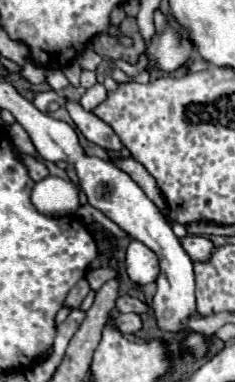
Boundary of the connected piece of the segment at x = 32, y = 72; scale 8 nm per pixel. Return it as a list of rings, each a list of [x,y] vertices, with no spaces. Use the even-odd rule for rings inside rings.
[[[27,62],[23,66],[23,70],[19,72],[19,76],[29,80],[31,84],[45,84],[45,68],[41,64],[35,64],[35,62]]]

